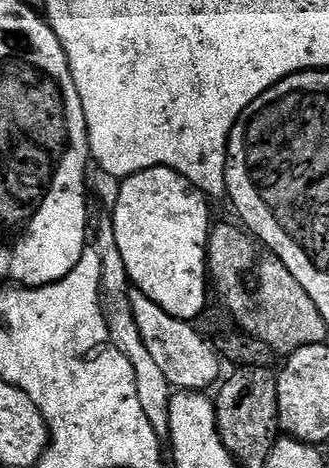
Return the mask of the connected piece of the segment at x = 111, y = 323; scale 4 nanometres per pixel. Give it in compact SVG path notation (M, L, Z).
M96 196L90 199L90 207L95 211L95 217L91 226L91 234L95 239L95 245L101 263L103 264L103 276L99 284L101 293L101 311L107 320L107 332L110 340L131 360L131 368L135 368L135 384L139 388L139 400L143 403L143 412L147 412L147 420L151 420L151 428L161 439L168 439L169 436L169 409L175 390L170 386L167 376L163 376L159 364L147 352L147 344L143 344L143 335L139 332L139 324L135 324L135 312L131 308L131 283L127 264L123 264L123 256L119 256L119 244L115 244L115 228L113 227L113 215L100 199Z

